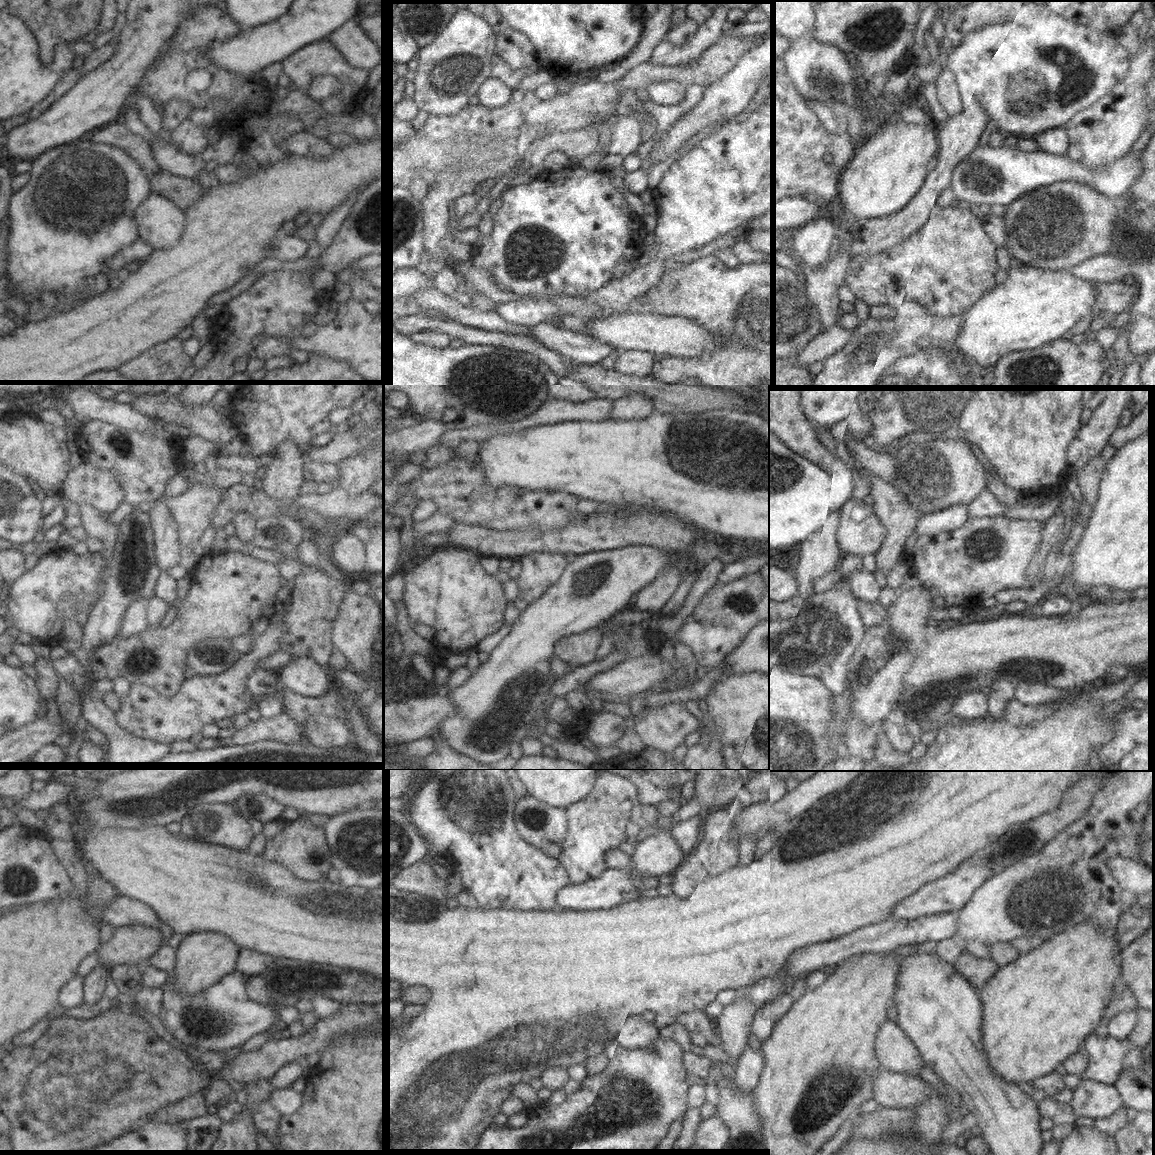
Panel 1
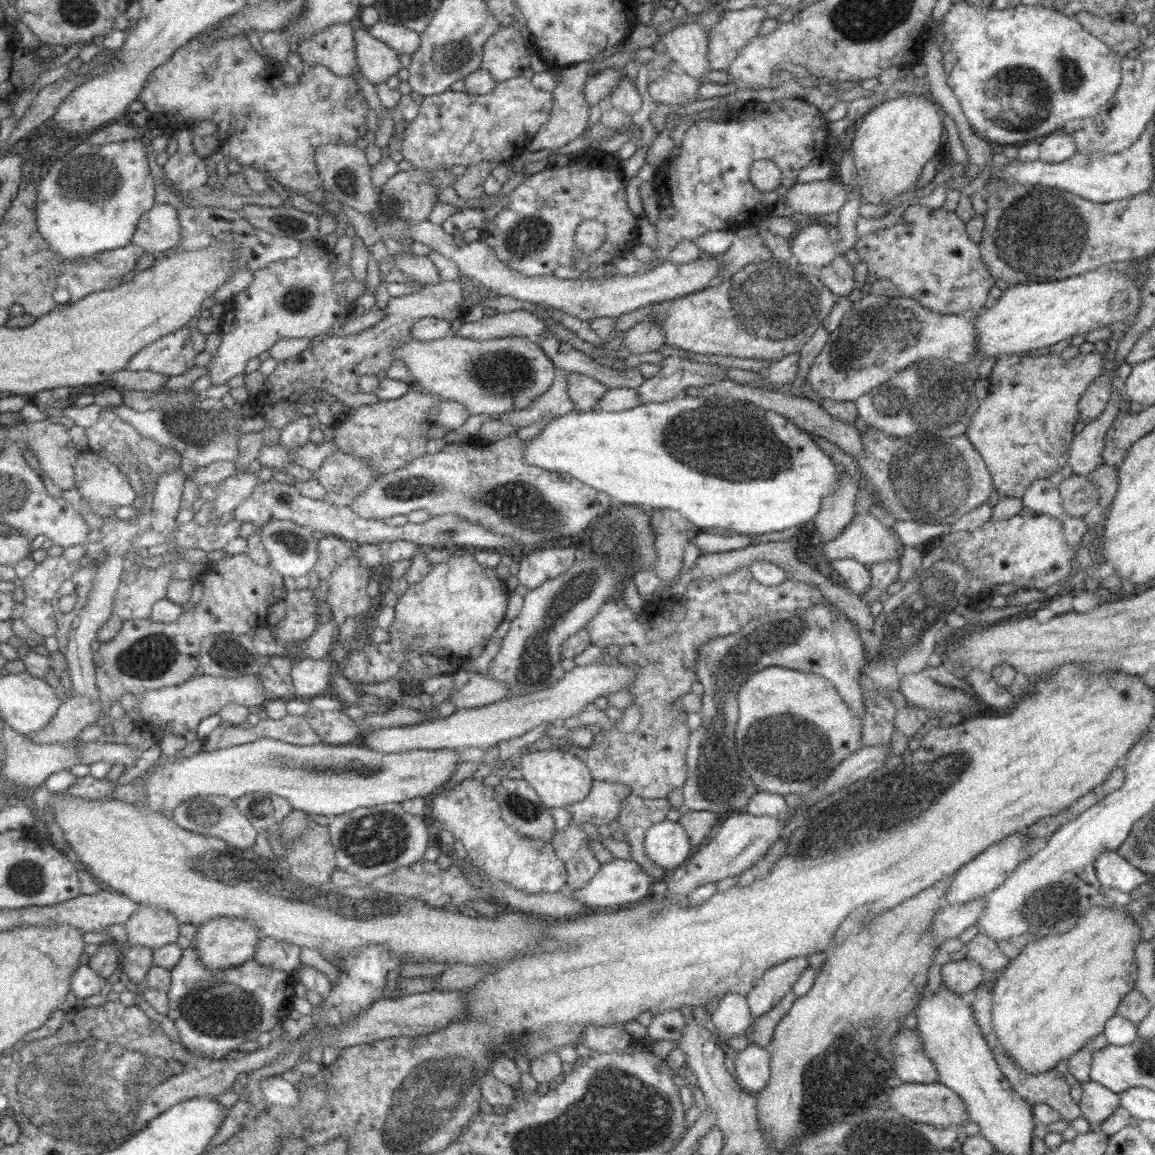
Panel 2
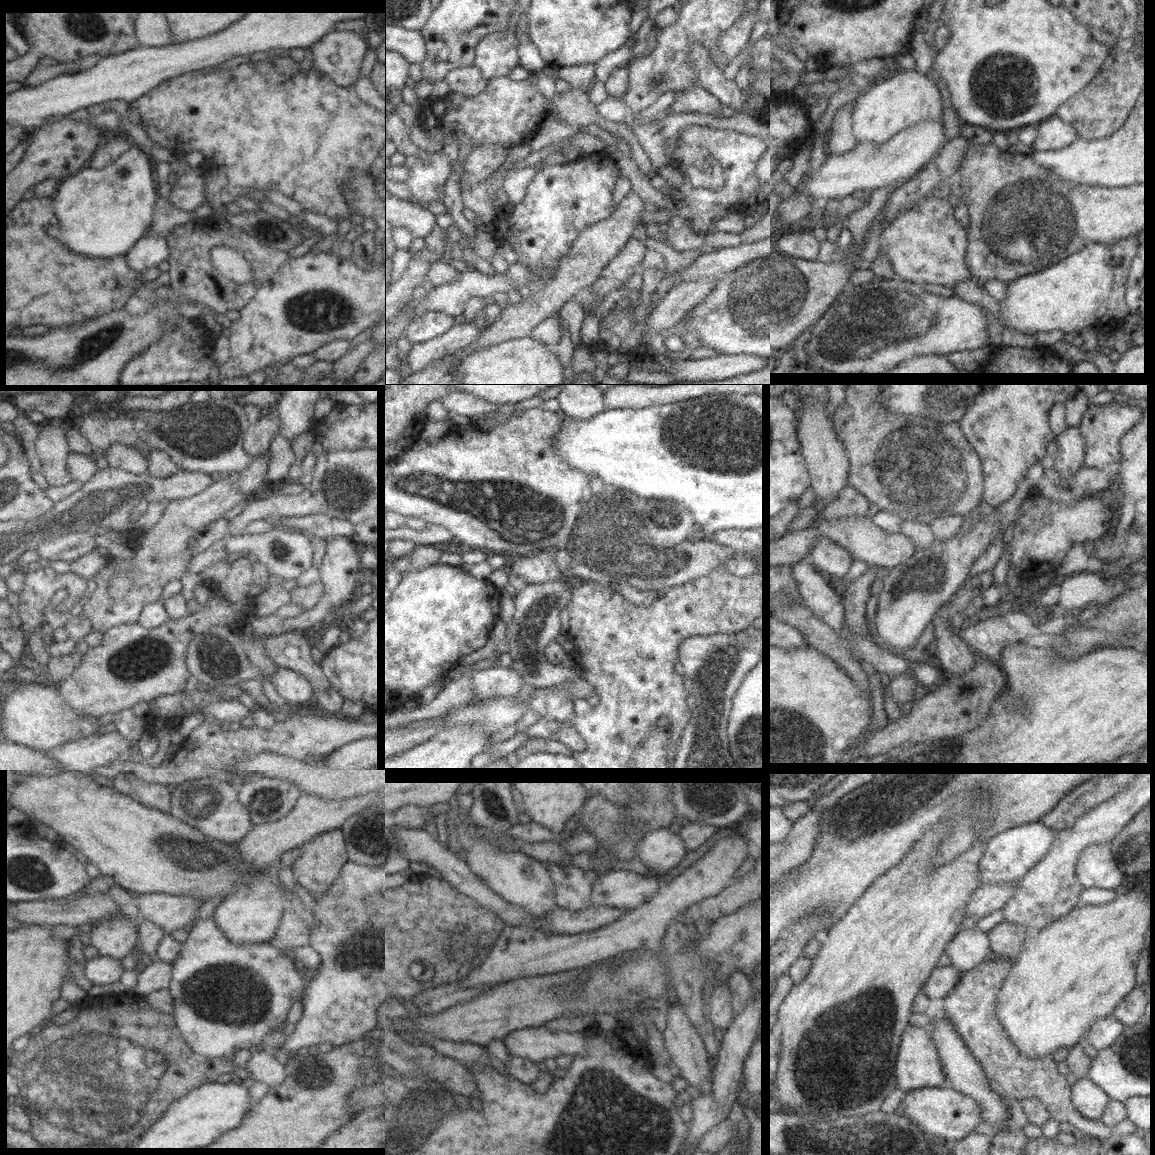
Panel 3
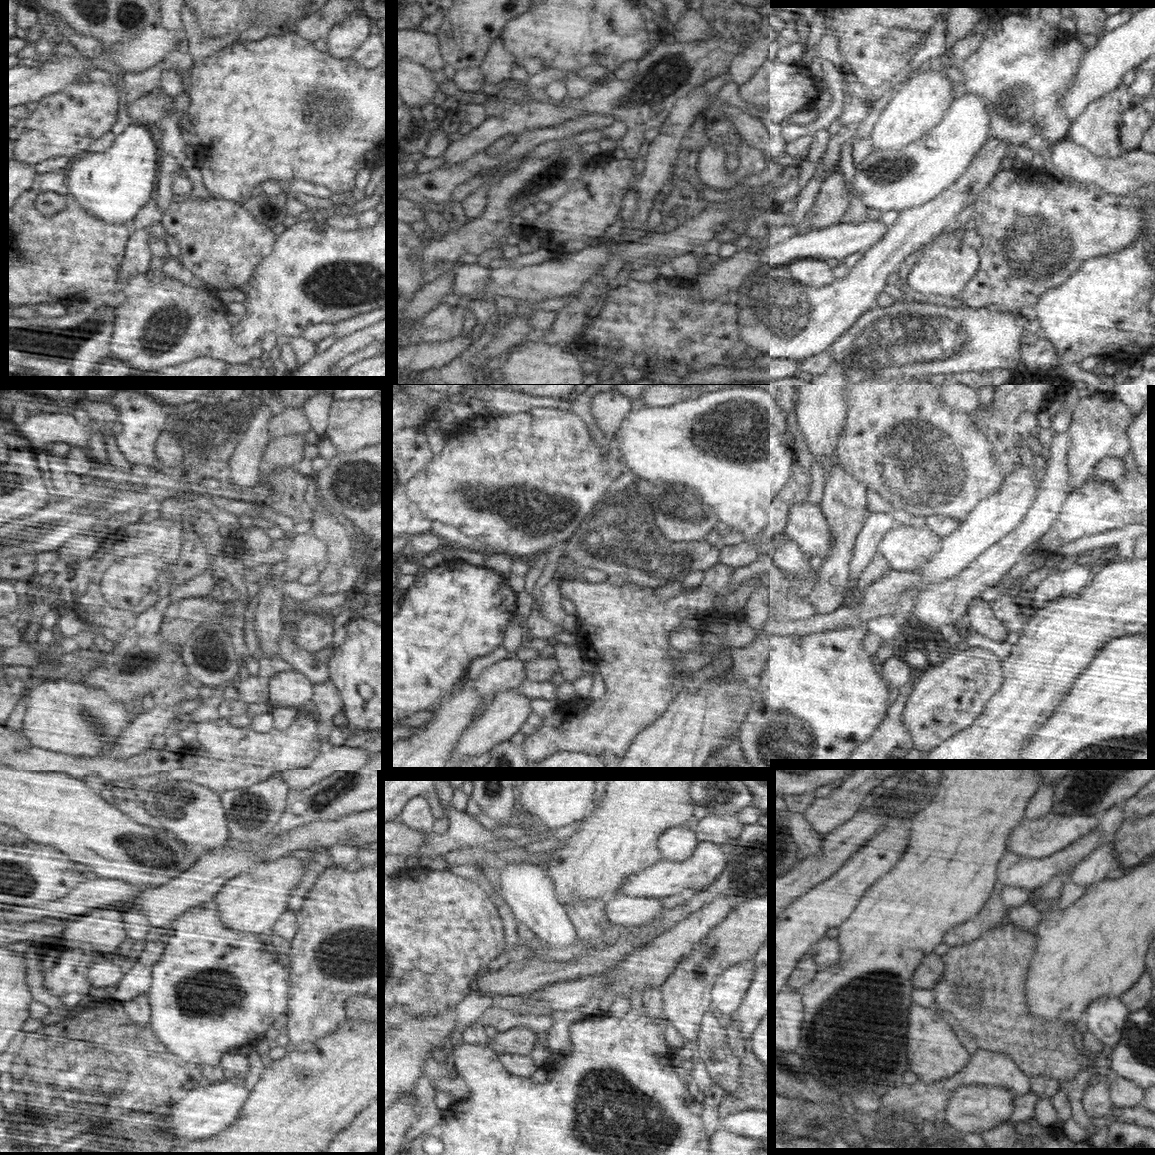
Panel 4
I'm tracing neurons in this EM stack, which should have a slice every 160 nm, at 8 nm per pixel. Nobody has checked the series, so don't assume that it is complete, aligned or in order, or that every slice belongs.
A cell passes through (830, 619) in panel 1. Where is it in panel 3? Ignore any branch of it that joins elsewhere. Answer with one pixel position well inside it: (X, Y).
(702, 789)

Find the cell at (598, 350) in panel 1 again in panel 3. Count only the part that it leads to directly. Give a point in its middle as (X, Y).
(421, 355)

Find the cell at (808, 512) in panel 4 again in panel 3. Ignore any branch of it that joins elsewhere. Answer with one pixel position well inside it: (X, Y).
(827, 557)

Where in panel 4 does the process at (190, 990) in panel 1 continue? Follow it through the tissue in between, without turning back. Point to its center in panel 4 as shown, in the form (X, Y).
(251, 902)

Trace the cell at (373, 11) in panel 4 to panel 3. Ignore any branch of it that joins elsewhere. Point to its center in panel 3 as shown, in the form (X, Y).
(399, 2)

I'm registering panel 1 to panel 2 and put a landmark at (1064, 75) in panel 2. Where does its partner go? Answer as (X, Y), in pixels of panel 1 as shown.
(1072, 68)

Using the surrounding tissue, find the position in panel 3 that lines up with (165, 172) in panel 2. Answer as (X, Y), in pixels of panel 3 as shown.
(170, 185)

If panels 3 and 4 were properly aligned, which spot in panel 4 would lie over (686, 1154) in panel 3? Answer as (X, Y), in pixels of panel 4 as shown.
(693, 1152)

